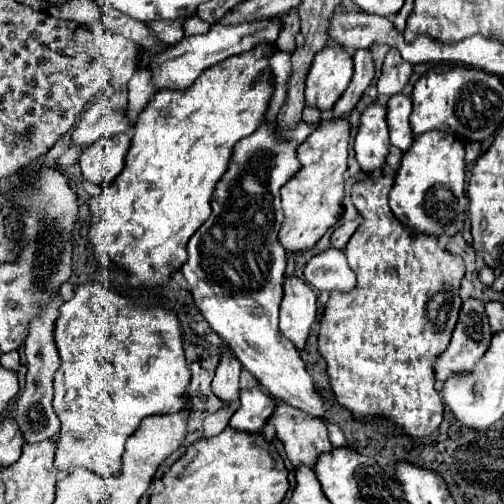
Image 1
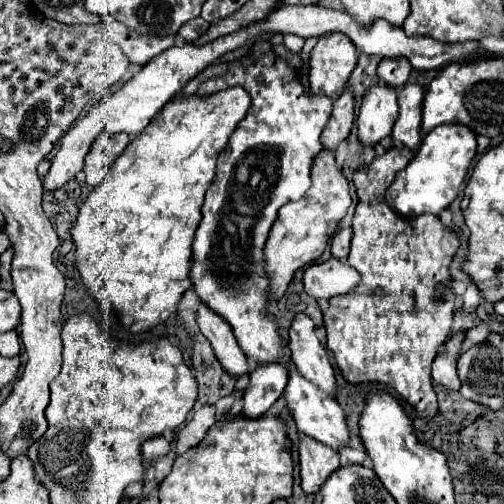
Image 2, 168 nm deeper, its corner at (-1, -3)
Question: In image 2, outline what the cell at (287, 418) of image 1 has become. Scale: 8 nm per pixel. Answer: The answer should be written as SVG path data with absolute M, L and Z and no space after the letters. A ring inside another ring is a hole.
M303 435L299 443L299 465L301 465L301 489L307 495L315 495L323 487L327 477L339 469L339 453Z

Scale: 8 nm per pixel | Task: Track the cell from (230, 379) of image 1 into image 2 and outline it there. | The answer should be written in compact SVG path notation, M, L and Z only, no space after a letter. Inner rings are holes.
M201 303L197 311L197 325L201 333L211 341L215 357L219 359L223 369L235 377L247 375L247 357L243 355L243 351L239 351L231 325L221 319L215 311L205 307L205 303Z

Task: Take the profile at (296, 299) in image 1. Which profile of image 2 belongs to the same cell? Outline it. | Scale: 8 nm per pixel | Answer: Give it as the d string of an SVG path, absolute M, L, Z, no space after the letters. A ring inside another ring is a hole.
M297 315L289 331L291 361L297 371L311 383L315 383L323 393L335 399L335 375L329 363L327 349L319 343L315 335L315 325L307 315Z

